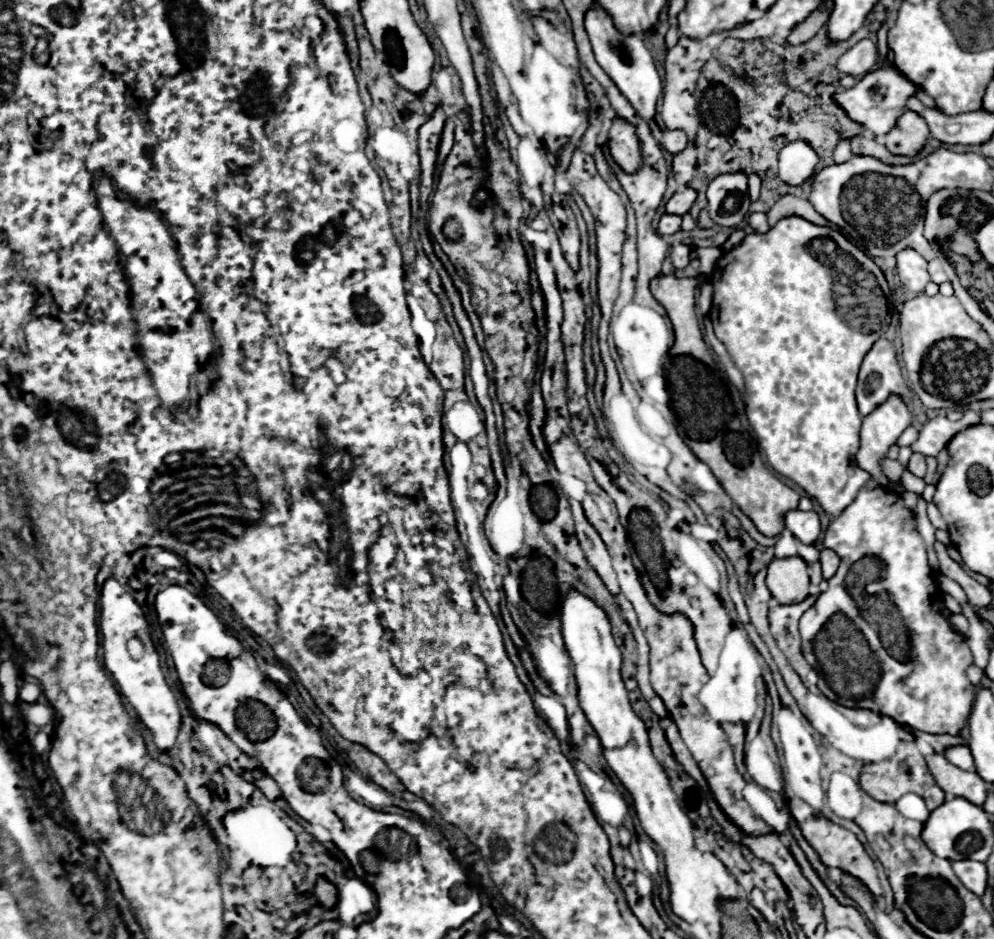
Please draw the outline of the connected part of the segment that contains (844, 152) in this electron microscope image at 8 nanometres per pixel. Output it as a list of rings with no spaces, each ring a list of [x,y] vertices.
[[[838,143],[834,151],[834,163],[846,163],[850,157],[852,157],[850,143]]]

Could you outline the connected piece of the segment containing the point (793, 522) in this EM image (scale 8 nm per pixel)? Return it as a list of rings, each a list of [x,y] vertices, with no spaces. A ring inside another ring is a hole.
[[[788,511],[786,513],[786,529],[790,529],[802,543],[812,545],[820,535],[820,521],[814,511]]]

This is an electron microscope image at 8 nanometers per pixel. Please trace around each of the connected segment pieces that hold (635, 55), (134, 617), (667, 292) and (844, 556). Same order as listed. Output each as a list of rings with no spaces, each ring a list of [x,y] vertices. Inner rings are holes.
[[[594,3],[586,15],[584,15],[584,29],[590,37],[590,43],[592,43],[592,51],[594,51],[594,57],[598,61],[598,65],[606,71],[606,75],[618,85],[618,89],[626,95],[626,99],[630,101],[630,105],[636,109],[636,113],[650,125],[656,141],[666,147],[666,151],[670,155],[674,155],[676,151],[682,151],[686,147],[686,135],[684,131],[666,131],[662,133],[658,129],[658,125],[654,123],[654,113],[656,113],[656,99],[660,97],[662,93],[662,81],[660,81],[660,75],[654,67],[654,59],[652,59],[652,53],[648,51],[648,47],[644,45],[644,39],[642,35],[638,33],[632,33],[632,35],[624,35],[616,29],[610,13],[600,7],[598,3]]]
[[[106,579],[100,591],[100,631],[102,631],[102,647],[104,647],[104,667],[114,675],[120,693],[130,701],[130,705],[136,709],[140,721],[152,731],[154,743],[160,751],[168,751],[178,735],[180,729],[180,709],[176,703],[174,693],[164,681],[158,653],[154,651],[154,645],[148,637],[148,625],[142,615],[140,605],[134,601],[134,597],[124,591],[124,587],[116,579]],[[138,637],[144,643],[144,655],[140,659],[132,659],[128,653],[128,639]]]
[[[658,275],[656,279],[650,281],[650,291],[654,295],[654,299],[666,309],[666,315],[672,321],[674,333],[676,333],[676,341],[670,349],[672,355],[692,355],[698,361],[704,361],[706,365],[714,363],[704,339],[702,339],[702,331],[694,313],[694,283],[692,279],[678,279],[674,275]]]
[[[862,487],[852,505],[848,505],[836,519],[830,521],[828,541],[824,535],[824,547],[832,549],[840,559],[840,567],[836,575],[828,581],[830,589],[820,593],[818,601],[802,615],[800,619],[800,635],[802,635],[802,653],[806,661],[818,669],[818,661],[814,657],[812,639],[822,629],[822,625],[836,613],[843,610],[842,615],[855,619],[861,615],[852,597],[844,589],[844,577],[854,561],[864,555],[874,555],[886,563],[886,575],[882,581],[876,581],[870,593],[886,591],[894,597],[904,623],[910,631],[912,643],[912,673],[908,679],[884,679],[880,687],[876,687],[876,695],[864,697],[860,701],[852,701],[850,707],[864,707],[882,715],[892,717],[896,723],[906,725],[910,729],[918,729],[924,733],[950,733],[958,735],[970,717],[970,709],[976,697],[976,687],[968,681],[966,669],[972,665],[972,653],[966,645],[962,633],[958,633],[950,621],[942,615],[944,601],[942,591],[928,567],[926,545],[916,529],[914,513],[904,505],[902,495],[886,487],[866,489]]]

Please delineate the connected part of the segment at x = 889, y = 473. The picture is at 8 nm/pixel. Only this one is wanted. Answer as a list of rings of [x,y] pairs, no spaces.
[[[884,459],[884,463],[882,463],[882,471],[884,471],[884,475],[886,475],[890,481],[898,483],[900,477],[902,477],[902,473],[904,473],[904,467],[902,467],[898,461]]]

